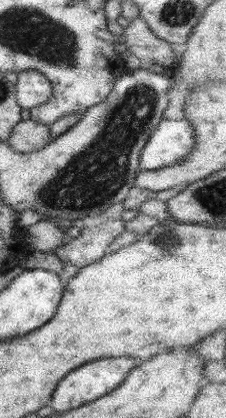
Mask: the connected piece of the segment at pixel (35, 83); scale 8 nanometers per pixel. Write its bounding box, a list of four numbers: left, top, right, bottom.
[17,70,52,109]

